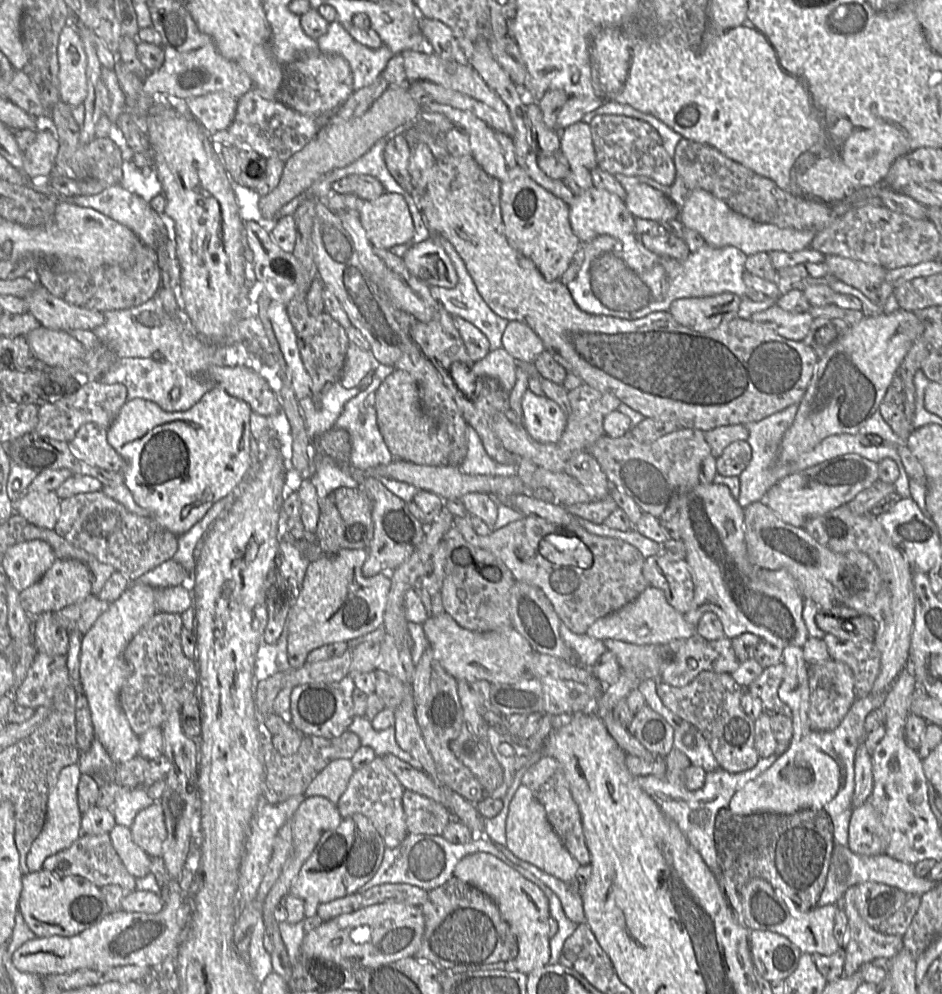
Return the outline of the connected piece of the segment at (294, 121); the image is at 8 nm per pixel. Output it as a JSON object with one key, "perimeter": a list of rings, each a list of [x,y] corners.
{"perimeter":[[[254,87],[237,100],[233,122],[225,130],[211,134],[212,142],[234,147],[247,147],[267,158],[266,178],[257,193],[265,196],[274,190],[282,176],[284,162],[301,151],[331,120],[333,113],[315,118],[302,115],[277,100],[263,97]]]}

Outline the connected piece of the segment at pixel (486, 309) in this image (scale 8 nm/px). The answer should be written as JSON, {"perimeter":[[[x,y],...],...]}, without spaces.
{"perimeter":[[[429,228],[430,239],[436,241],[449,256],[458,276],[457,285],[454,288],[440,286],[430,287],[431,296],[452,316],[459,316],[476,326],[488,339],[491,351],[502,348],[502,336],[509,321],[494,313],[479,294],[475,283],[467,272],[465,264],[450,242],[440,235],[437,235],[432,228]]]}

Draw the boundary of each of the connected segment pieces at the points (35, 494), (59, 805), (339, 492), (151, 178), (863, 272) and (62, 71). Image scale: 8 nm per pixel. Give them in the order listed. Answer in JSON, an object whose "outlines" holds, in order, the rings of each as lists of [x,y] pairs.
{"outlines":[[[[29,491],[15,501],[15,513],[38,527],[54,529],[60,502],[55,491]]],[[[78,763],[66,766],[60,771],[57,782],[48,797],[46,822],[27,855],[26,863],[30,872],[42,870],[43,862],[47,857],[69,848],[81,836],[82,813],[77,798],[80,777]]],[[[339,487],[320,500],[315,539],[327,555],[334,555],[343,549],[367,549],[372,536],[372,503],[360,488]]],[[[115,136],[114,141],[122,154],[122,179],[120,186],[125,190],[140,196],[149,203],[153,198],[163,195],[162,186],[158,180],[154,165],[138,168],[132,161],[133,152],[122,136]]],[[[825,255],[830,273],[838,280],[860,290],[882,310],[894,287],[886,280],[887,270],[879,265],[868,264],[838,255]]],[[[65,26],[57,47],[60,101],[76,107],[84,103],[88,93],[87,55],[82,38],[75,27]]]]}

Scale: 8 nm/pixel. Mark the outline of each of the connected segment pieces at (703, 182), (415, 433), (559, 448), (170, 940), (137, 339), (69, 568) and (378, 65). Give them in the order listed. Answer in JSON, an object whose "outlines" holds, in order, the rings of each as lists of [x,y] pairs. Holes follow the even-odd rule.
{"outlines":[[[[682,138],[672,159],[676,177],[670,185],[668,197],[680,211],[692,190],[704,189],[726,202],[735,212],[753,221],[774,224],[780,228],[813,229],[819,232],[838,217],[830,207],[781,189],[773,180],[728,158],[709,144]]],[[[396,369],[382,382],[376,391],[375,408],[384,442],[397,460],[430,466],[451,465],[450,438],[422,410],[417,381],[409,372]]],[[[581,384],[568,391],[570,410],[567,414],[567,425],[561,438],[555,443],[539,443],[532,439],[524,424],[515,413],[508,408],[499,413],[494,420],[494,431],[503,446],[516,458],[525,458],[532,461],[537,467],[552,472],[565,472],[568,460],[580,451],[590,451],[592,445],[604,435],[603,422],[605,417],[616,410],[620,400],[614,395],[597,390],[589,385]]],[[[180,889],[169,891],[168,901],[156,914],[118,911],[71,937],[36,937],[13,953],[12,963],[21,972],[41,977],[68,974],[81,969],[99,971],[125,965],[159,967],[167,956],[175,955],[178,949],[179,938],[185,927],[183,894]]],[[[156,300],[123,310],[111,310],[104,313],[105,321],[92,333],[98,341],[110,348],[117,356],[118,361],[99,380],[107,385],[121,383],[127,388],[127,399],[145,399],[156,403],[164,411],[179,412],[190,409],[202,396],[216,385],[204,381],[200,377],[210,366],[223,365],[225,352],[202,337],[200,337],[189,322],[189,319],[175,318],[169,315]],[[173,387],[179,387],[180,397],[173,400],[170,392]]],[[[56,559],[37,582],[19,593],[19,601],[25,612],[35,617],[45,612],[58,612],[81,602],[90,593],[91,574],[88,567],[76,559]]],[[[337,21],[329,23],[327,32],[316,41],[321,52],[339,55],[348,62],[354,91],[372,85],[395,55],[383,44],[378,49],[371,49],[358,43]]]]}

